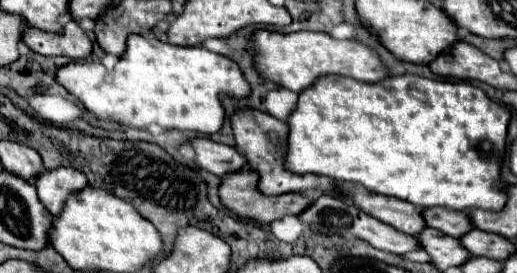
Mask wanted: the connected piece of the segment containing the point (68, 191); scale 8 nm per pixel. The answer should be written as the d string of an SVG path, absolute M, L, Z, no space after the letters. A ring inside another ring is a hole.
M74 168L46 170L36 178L38 198L52 216L58 216L68 196L80 192L82 188L86 188L86 184L88 184L86 176Z

